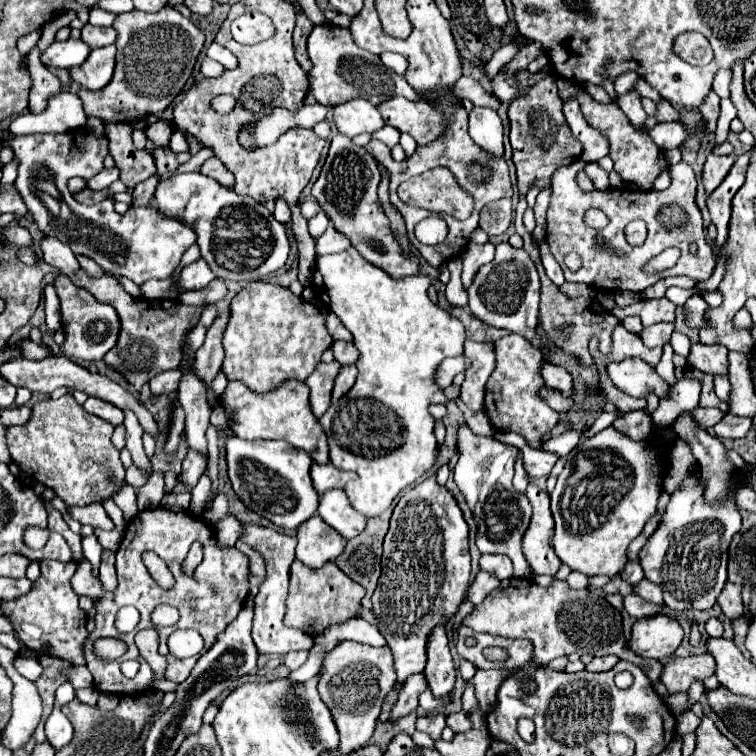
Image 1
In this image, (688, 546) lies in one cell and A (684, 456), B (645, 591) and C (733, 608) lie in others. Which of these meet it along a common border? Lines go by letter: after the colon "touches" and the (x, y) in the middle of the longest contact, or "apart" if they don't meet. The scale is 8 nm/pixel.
A: touches (683, 479)
B: touches (656, 585)
C: touches (720, 592)

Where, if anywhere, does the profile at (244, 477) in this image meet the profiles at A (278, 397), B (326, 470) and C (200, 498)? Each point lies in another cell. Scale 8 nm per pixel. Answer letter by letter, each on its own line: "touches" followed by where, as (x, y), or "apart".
A: touches (277, 440)
B: touches (312, 480)
C: apart

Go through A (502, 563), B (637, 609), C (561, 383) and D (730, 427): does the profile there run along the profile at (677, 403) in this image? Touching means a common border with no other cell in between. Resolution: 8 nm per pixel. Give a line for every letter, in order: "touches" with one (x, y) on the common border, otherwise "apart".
A: apart
B: apart
C: apart
D: apart

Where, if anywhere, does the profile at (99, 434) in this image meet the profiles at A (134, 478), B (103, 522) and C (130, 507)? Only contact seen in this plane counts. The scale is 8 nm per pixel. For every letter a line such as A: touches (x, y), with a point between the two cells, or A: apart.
A: touches (124, 476)
B: touches (84, 505)
C: touches (119, 490)

